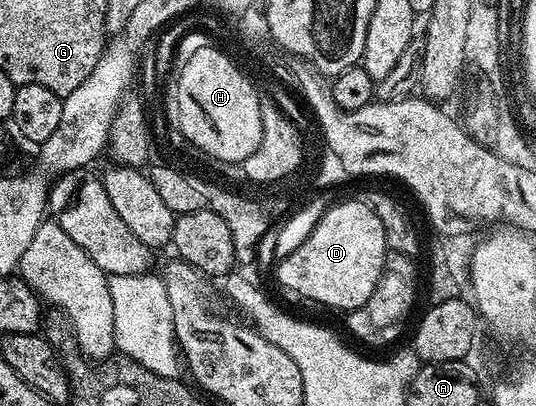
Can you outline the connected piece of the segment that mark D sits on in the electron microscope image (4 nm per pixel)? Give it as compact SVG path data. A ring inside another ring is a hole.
M364 199L339 201L329 205L322 215L321 221L310 233L310 237L293 254L280 259L274 269L277 279L284 281L283 288L285 290L289 291L292 287L302 287L303 293L319 295L320 307L325 301L332 301L335 305L338 303L362 305L378 283L379 277L384 271L385 257L390 253L382 220L378 219L367 202Z

